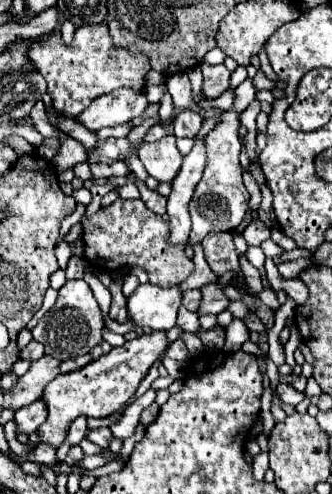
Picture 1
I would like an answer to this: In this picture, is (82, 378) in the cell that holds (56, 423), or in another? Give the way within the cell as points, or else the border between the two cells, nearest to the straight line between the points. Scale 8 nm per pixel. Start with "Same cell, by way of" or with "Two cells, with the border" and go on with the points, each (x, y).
Same cell, by way of (74, 402)

